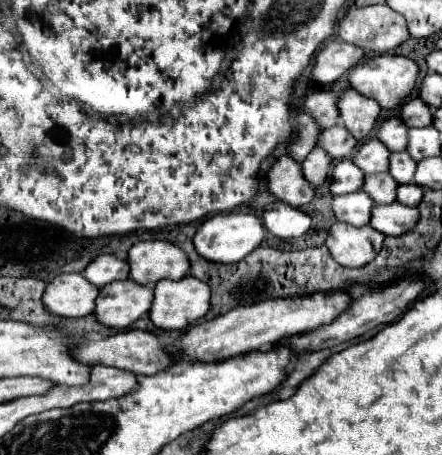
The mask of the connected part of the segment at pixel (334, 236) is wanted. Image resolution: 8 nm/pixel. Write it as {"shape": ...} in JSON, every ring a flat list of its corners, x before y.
{"shape":[[335,223,329,231,325,245,329,247,333,259,343,267,363,267,371,263,381,251,385,235,371,225,353,227,347,223]]}

